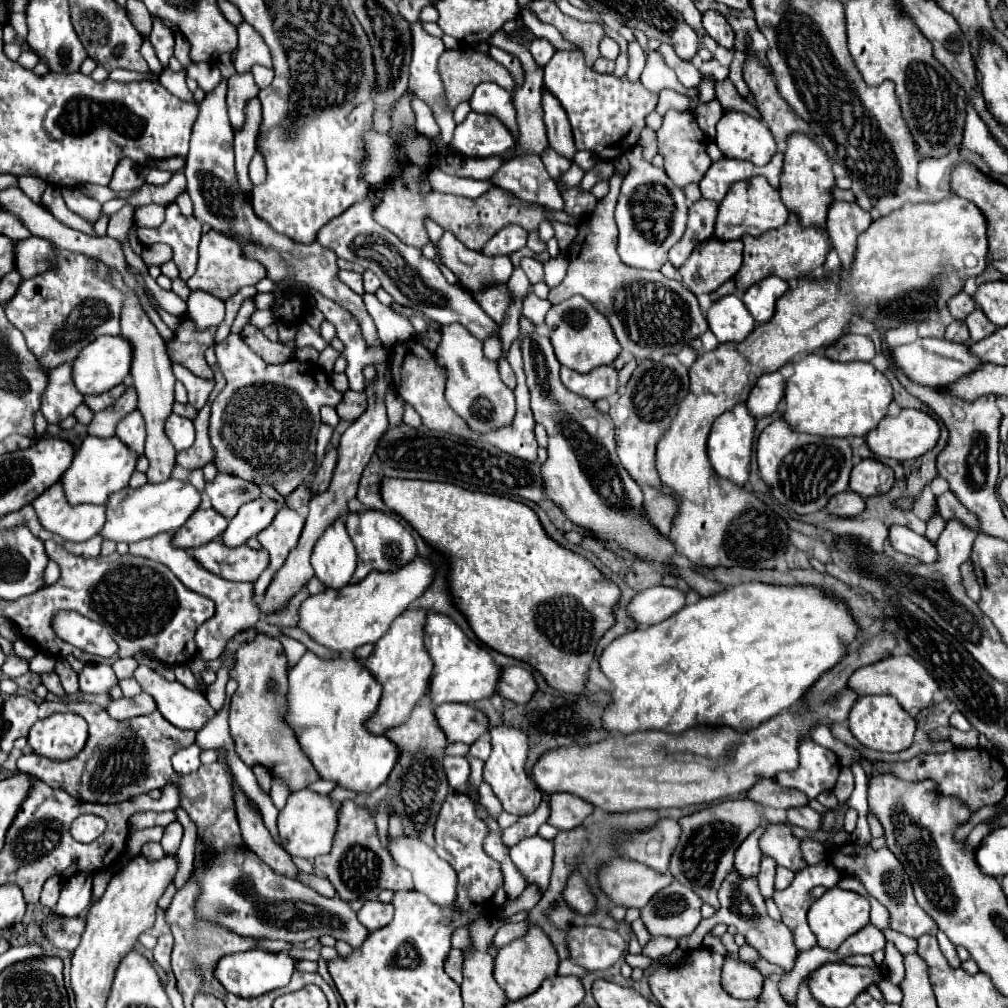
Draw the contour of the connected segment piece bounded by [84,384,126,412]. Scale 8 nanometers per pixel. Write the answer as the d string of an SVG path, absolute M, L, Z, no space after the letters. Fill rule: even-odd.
M118 384L118 388L112 388L104 394L98 394L98 396L84 396L84 404L88 404L94 412L100 412L100 410L106 410L108 406L112 406L118 396L122 396L122 392L126 390L126 384Z

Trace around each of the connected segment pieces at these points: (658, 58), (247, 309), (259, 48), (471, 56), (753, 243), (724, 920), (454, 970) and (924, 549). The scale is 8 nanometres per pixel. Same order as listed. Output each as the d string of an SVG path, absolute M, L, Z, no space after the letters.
M657 50L651 51L647 56L640 80L651 92L659 92L666 87L672 88L676 92L682 92L684 96L690 96L690 100L698 102L698 88L682 86L675 73L665 65L661 54Z
M254 297L247 298L241 305L237 316L232 324L231 332L239 334L248 324L250 316L255 312Z
M246 22L238 24L238 48L232 52L232 62L238 74L250 72L254 64L272 68L270 48L266 48L262 36L258 36L258 32L254 32L254 28L250 28L250 24Z
M446 49L440 56L438 62L438 70L442 76L442 82L446 86L446 96L448 96L448 104L450 108L456 108L462 100L470 100L474 88L480 82L496 82L500 86L504 86L506 90L512 90L514 79L508 70L500 63L495 61L489 54L482 53L475 49Z
M790 212L788 220L782 228L768 230L760 238L744 236L742 242L744 242L744 264L738 270L738 274L734 276L740 294L766 276L778 276L786 282L794 282L800 276L808 276L826 262L826 256L832 248L826 228L802 228L798 224L798 216L794 216L794 212Z
M734 868L728 872L726 880L722 880L722 888L718 890L718 900L720 900L720 910L698 924L698 928L690 934L690 936L684 936L680 940L680 946L684 948L684 952L688 950L694 950L694 948L700 948L702 946L702 938L704 934L714 928L716 924L732 924L738 928L738 932L746 938L746 942L756 948L760 952L760 956L764 956L768 962L774 962L774 964L780 964L784 970L790 970L794 966L794 958L796 958L796 948L794 948L794 938L792 938L792 932L782 924L782 922L776 922L776 920L770 920L768 912L766 912L766 904L764 904L764 898L762 894L758 892L758 880L756 878L744 878L744 876L738 876L738 872L734 872Z
M452 950L448 960L446 960L446 974L456 982L456 984L462 984L462 952L460 950Z
M894 524L894 526L888 528L888 532L890 532L890 544L892 544L894 550L898 550L902 554L908 554L908 556L916 556L924 564L934 562L938 558L936 548L924 536L916 534L908 526Z

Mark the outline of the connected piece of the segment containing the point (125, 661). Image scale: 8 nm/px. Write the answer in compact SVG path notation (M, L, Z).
M118 658L114 664L112 664L116 676L122 680L122 678L132 678L134 676L134 668L138 668L138 662L134 658Z

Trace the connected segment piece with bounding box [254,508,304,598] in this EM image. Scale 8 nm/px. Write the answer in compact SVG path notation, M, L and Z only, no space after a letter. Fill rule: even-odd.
M280 508L278 516L274 516L270 528L264 528L258 534L258 542L262 544L264 550L268 550L270 563L263 572L264 574L261 574L254 584L256 598L260 598L266 592L274 574L280 570L286 556L290 554L290 550L296 548L302 528L304 528L304 518L296 510Z

